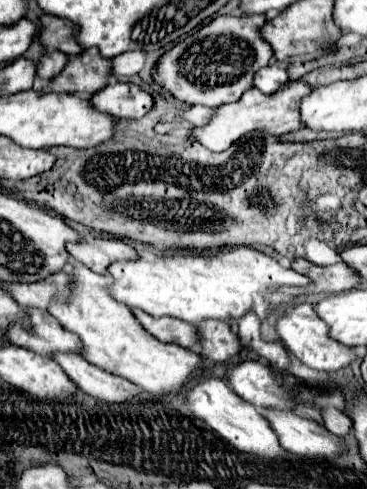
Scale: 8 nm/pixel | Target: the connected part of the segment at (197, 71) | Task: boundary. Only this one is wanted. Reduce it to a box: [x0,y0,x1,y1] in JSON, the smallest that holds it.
[152,16,272,108]

